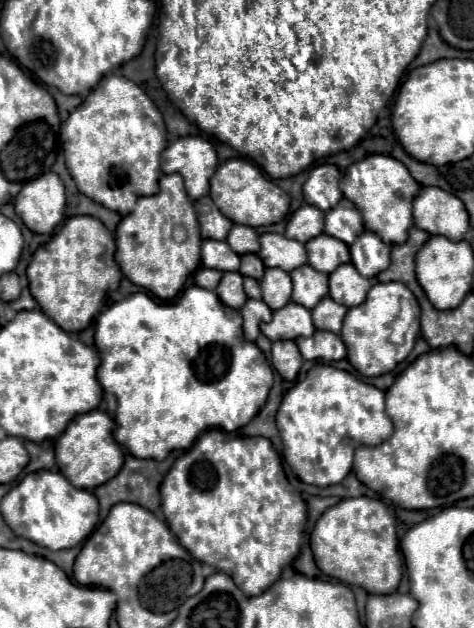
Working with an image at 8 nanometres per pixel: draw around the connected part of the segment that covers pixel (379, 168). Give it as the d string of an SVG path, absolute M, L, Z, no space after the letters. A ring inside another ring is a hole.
M369 155L363 161L347 167L339 181L339 187L347 199L351 199L363 215L365 229L379 235L387 245L399 245L407 241L407 231L413 225L411 203L421 185L411 177L407 167L389 155Z

